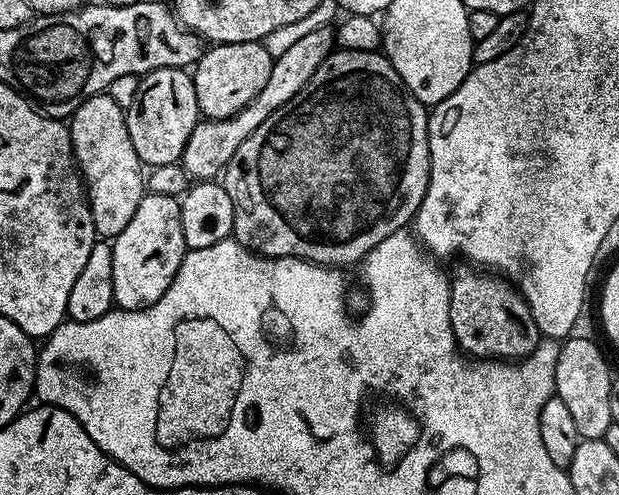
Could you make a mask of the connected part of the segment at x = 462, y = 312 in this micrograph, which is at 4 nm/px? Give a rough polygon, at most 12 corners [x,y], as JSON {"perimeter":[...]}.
{"perimeter":[[463,268],[449,281],[456,346],[515,363],[541,334],[502,276]]}

